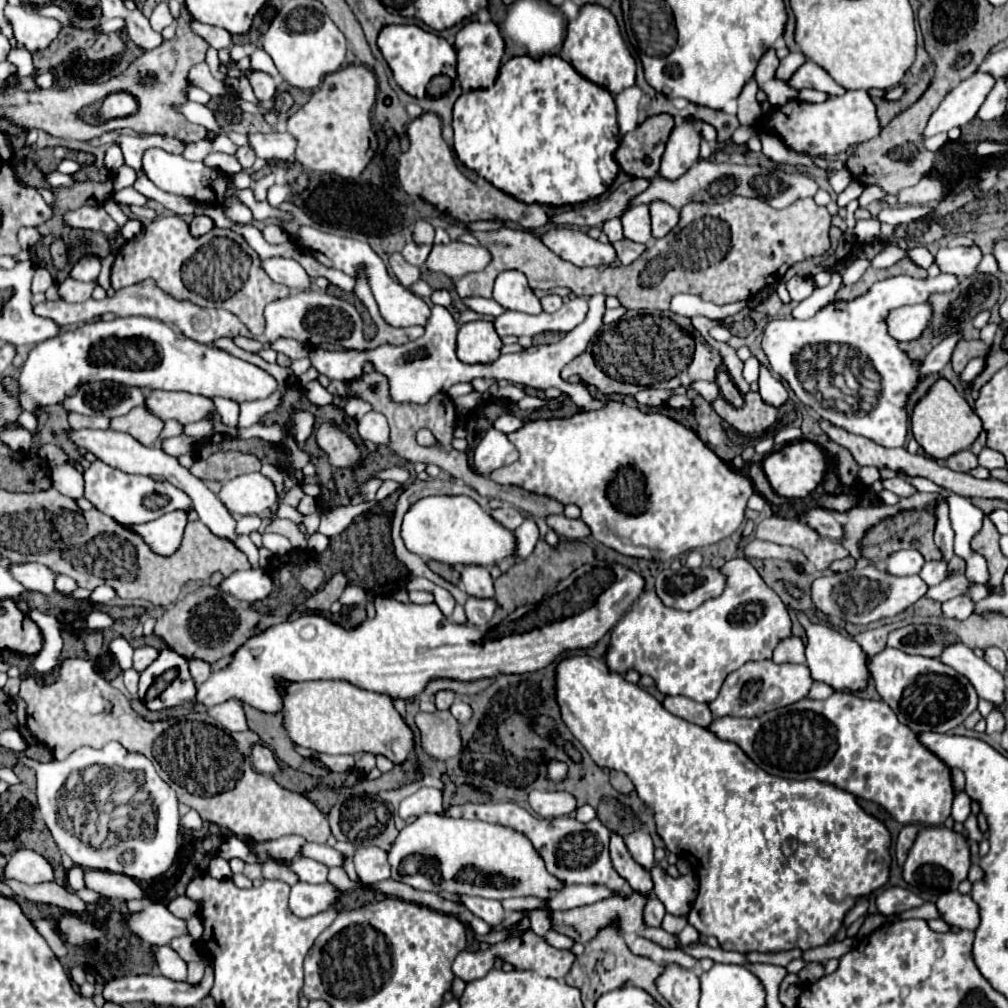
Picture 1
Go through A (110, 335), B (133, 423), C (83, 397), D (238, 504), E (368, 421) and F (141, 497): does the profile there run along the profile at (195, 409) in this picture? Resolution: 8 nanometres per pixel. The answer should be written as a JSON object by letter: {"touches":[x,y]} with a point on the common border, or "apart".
{"A":{"touches":[179,390]},"B":{"touches":[152,413]},"C":{"touches":[144,398]},"D":"apart","E":"apart","F":"apart"}

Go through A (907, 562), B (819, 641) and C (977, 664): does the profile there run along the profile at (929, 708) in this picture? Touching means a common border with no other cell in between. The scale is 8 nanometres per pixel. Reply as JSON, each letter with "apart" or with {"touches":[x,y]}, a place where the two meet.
{"A":"apart","B":{"touches":[868,668]},"C":{"touches":[960,674]}}

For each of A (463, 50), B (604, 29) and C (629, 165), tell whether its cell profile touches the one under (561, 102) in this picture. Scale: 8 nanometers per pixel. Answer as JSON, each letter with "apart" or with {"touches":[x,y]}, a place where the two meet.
{"A":{"touches":[487,86]},"B":{"touches":[585,76]},"C":{"touches":[614,153]}}

